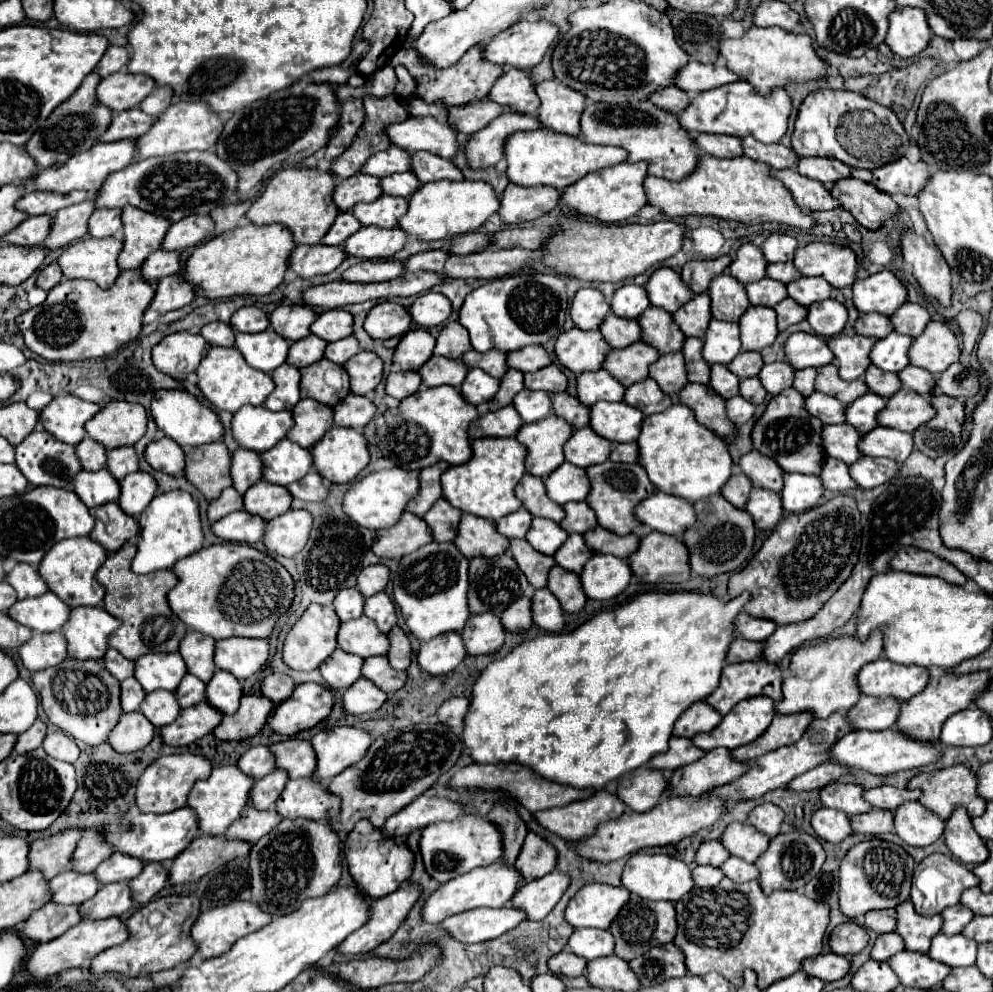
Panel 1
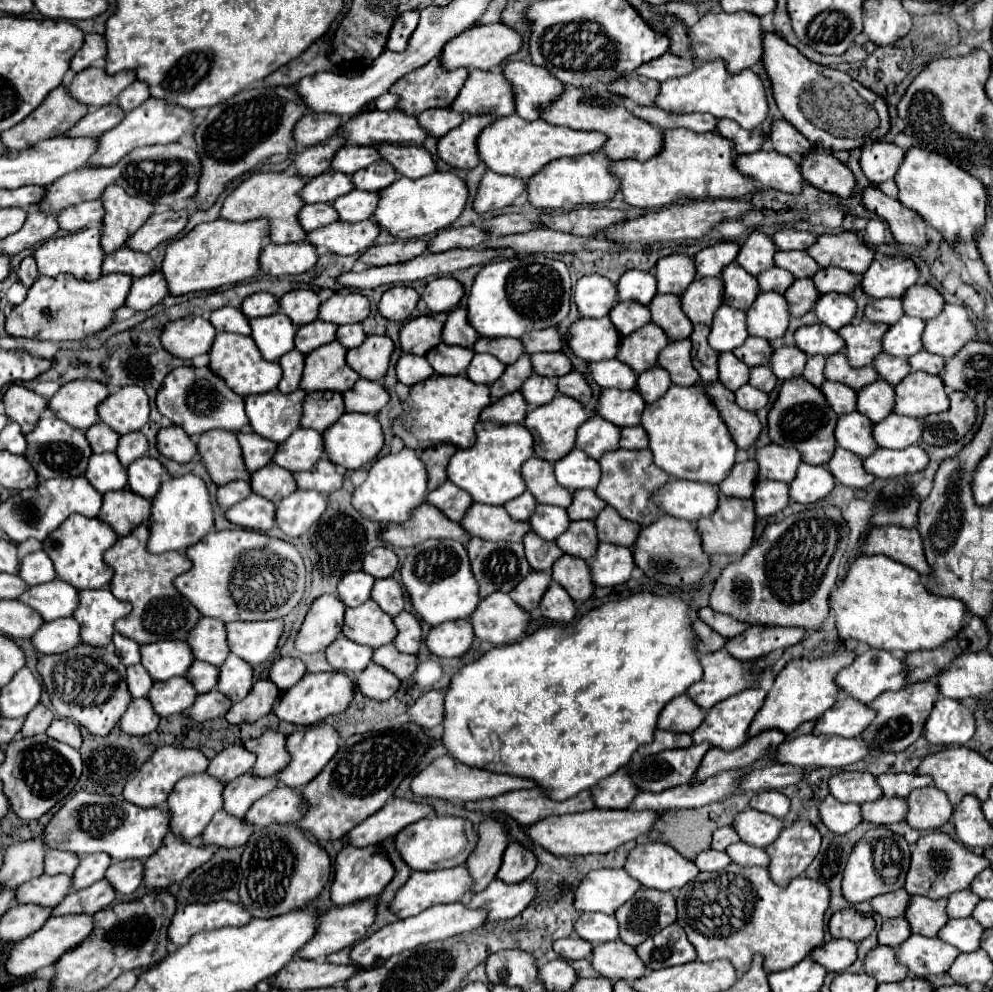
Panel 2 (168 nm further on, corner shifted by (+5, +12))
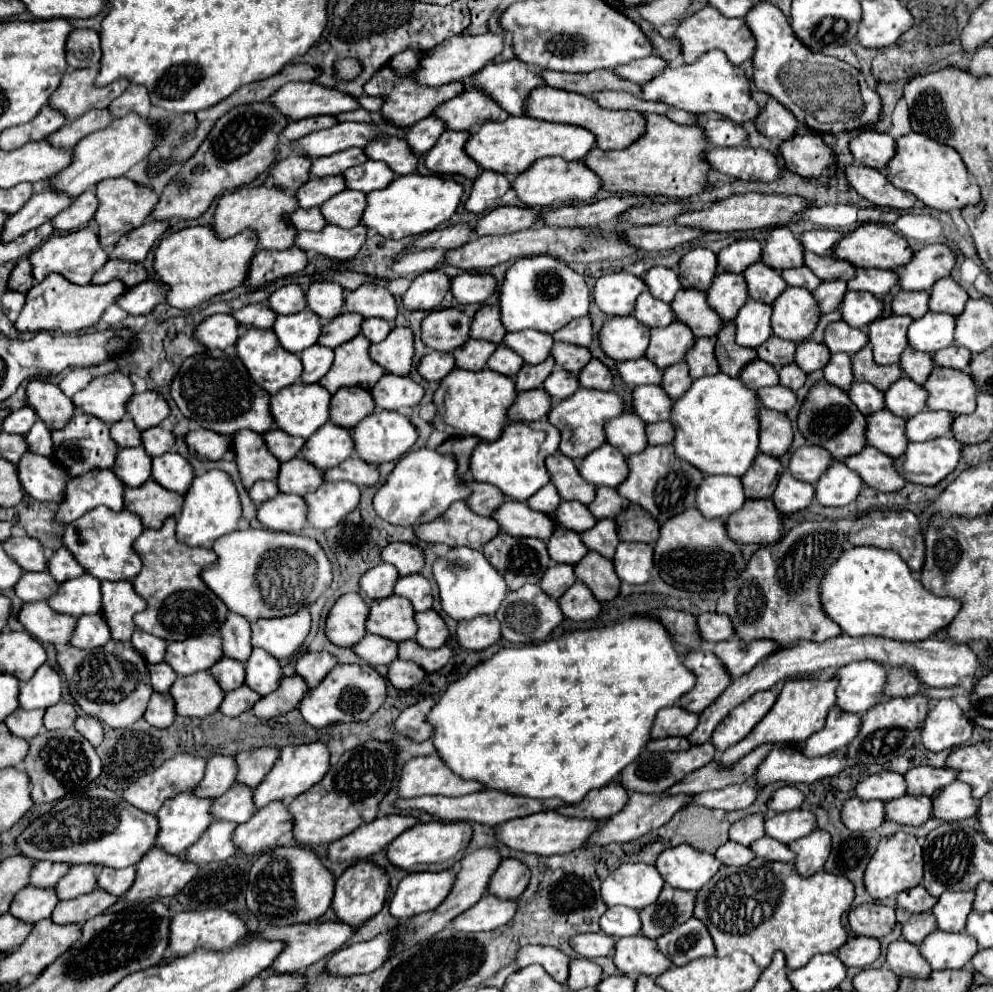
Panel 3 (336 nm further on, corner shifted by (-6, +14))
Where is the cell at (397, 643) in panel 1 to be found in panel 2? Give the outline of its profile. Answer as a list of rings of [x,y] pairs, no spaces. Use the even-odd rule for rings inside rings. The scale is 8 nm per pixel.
[[[401,611],[395,617],[395,625],[399,629],[399,635],[395,637],[395,647],[403,653],[417,653],[421,647],[421,621],[409,613]]]

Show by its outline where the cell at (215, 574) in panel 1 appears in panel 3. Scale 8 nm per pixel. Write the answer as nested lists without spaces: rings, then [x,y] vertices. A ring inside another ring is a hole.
[[[244,529],[244,531],[234,531],[216,539],[212,545],[212,551],[218,555],[218,559],[202,569],[202,575],[200,575],[202,581],[212,593],[216,593],[216,597],[228,607],[228,611],[238,613],[248,621],[286,617],[286,615],[298,613],[300,609],[306,609],[308,605],[312,605],[332,581],[332,567],[322,547],[314,539],[304,535],[280,533],[280,531],[268,531],[268,529]]]

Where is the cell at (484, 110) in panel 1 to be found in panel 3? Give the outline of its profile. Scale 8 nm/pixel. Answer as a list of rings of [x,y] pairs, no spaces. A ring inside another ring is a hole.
[[[426,117],[422,121],[418,121],[416,125],[412,125],[406,133],[406,141],[410,145],[410,149],[416,153],[416,155],[424,155],[428,153],[434,143],[438,141],[438,137],[444,133],[446,125],[444,121],[440,121],[440,117]]]

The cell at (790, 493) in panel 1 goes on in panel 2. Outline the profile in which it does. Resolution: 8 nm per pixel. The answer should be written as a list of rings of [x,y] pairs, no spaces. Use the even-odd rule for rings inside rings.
[[[801,463],[797,477],[789,483],[789,495],[797,503],[815,503],[825,499],[833,491],[835,479],[823,465]]]

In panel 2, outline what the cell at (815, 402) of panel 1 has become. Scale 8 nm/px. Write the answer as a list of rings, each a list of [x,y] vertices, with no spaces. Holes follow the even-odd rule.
[[[825,381],[821,385],[821,391],[823,391],[823,395],[827,397],[827,403],[833,407],[833,411],[837,415],[855,411],[855,399],[857,399],[855,389],[841,385],[841,383],[835,383],[835,381]]]

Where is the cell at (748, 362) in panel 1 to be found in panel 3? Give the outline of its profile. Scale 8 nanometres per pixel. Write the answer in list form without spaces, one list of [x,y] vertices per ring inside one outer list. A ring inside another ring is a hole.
[[[776,335],[768,337],[768,341],[764,341],[760,347],[756,347],[758,359],[774,365],[776,369],[794,361],[794,351],[796,351],[796,343],[778,339]]]

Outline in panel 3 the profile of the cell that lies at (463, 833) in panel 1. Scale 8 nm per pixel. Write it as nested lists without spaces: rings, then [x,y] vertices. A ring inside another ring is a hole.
[[[430,821],[430,823],[418,823],[412,829],[404,831],[392,845],[388,845],[388,859],[406,869],[408,873],[412,871],[442,871],[450,869],[452,861],[460,857],[462,847],[464,847],[464,831],[470,825],[464,821]]]

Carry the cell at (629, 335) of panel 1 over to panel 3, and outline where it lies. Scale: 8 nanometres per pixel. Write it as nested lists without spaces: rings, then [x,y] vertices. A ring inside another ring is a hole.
[[[642,293],[636,299],[636,307],[632,315],[646,327],[666,327],[674,319],[670,305],[660,299],[654,299],[650,293]]]

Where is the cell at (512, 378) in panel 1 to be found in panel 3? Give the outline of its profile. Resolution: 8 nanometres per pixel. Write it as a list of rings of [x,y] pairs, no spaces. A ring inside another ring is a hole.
[[[552,357],[544,359],[542,363],[536,363],[536,365],[524,365],[518,375],[516,375],[516,391],[530,391],[530,389],[536,389],[542,385],[542,381],[552,373],[554,369],[554,361]]]

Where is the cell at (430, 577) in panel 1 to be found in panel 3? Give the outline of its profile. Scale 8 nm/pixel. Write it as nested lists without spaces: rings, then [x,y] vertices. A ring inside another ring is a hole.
[[[450,547],[434,561],[432,573],[438,585],[440,605],[456,621],[472,619],[478,615],[494,615],[508,593],[504,579],[500,579],[500,573],[496,573],[492,565],[488,565],[486,557],[480,551],[470,547]]]

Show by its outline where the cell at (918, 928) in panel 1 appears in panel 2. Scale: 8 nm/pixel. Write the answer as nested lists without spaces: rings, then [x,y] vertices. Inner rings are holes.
[[[911,897],[911,903],[905,911],[905,917],[911,925],[911,933],[919,933],[925,937],[937,937],[941,927],[949,921],[947,917],[947,899],[925,899],[925,897]]]

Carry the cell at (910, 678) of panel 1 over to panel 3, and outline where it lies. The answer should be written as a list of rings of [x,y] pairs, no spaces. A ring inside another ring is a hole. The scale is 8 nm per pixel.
[[[854,661],[838,669],[836,705],[844,711],[864,715],[884,699],[888,667],[878,661]]]

